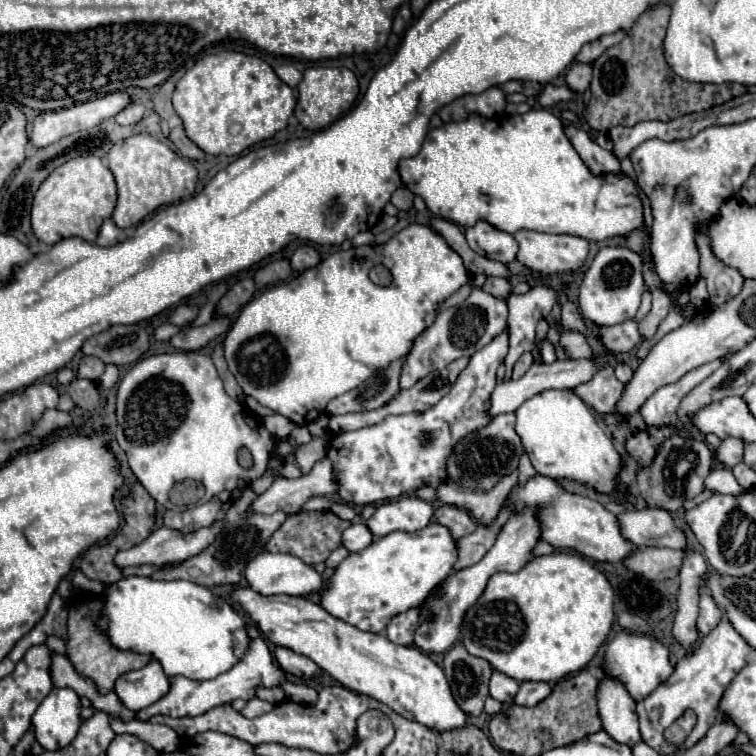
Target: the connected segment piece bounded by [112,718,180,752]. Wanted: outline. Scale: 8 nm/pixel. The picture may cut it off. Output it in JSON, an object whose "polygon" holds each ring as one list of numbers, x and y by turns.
{"polygon":[[112,718,112,728,116,734,124,734,130,732,138,738,142,738,144,742,148,742,150,746,154,746,158,752,176,752,180,750,180,738,178,734,164,724,152,724,152,722,120,722,116,718]]}

